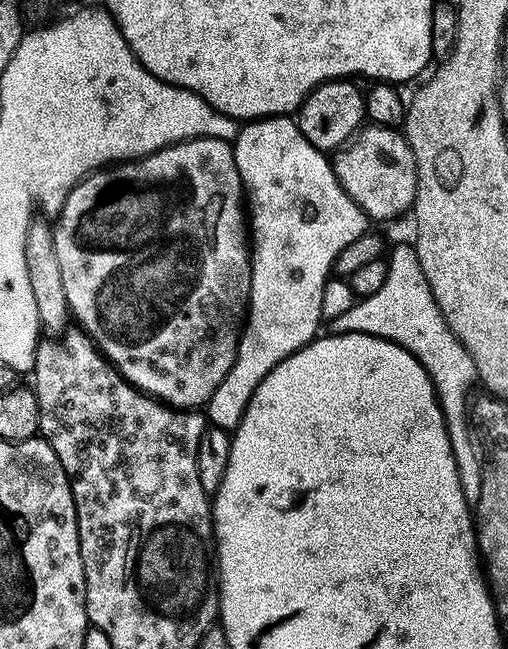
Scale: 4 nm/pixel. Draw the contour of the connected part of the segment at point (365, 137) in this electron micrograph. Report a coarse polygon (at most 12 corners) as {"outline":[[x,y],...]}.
{"outline":[[367,127],[335,157],[347,194],[376,223],[417,198],[415,149]]}

